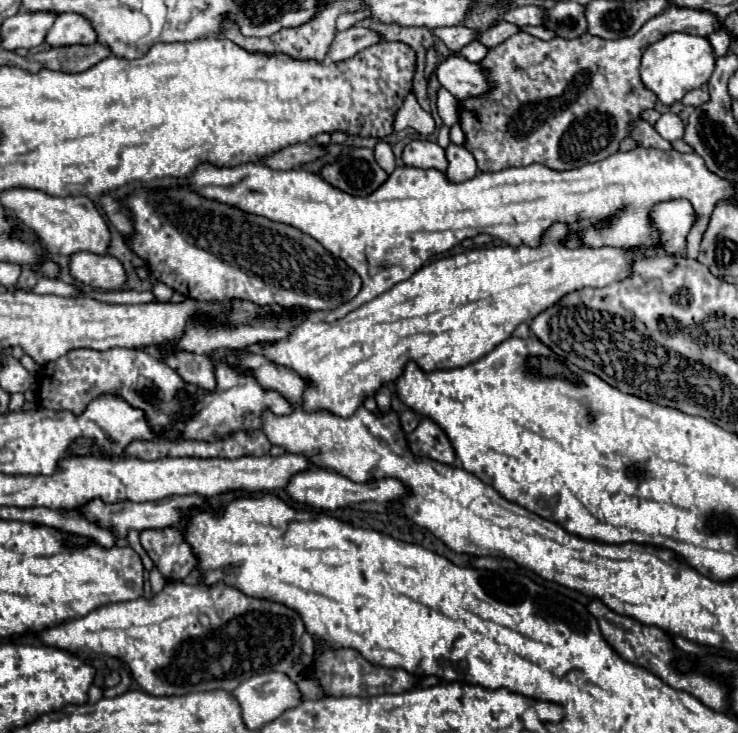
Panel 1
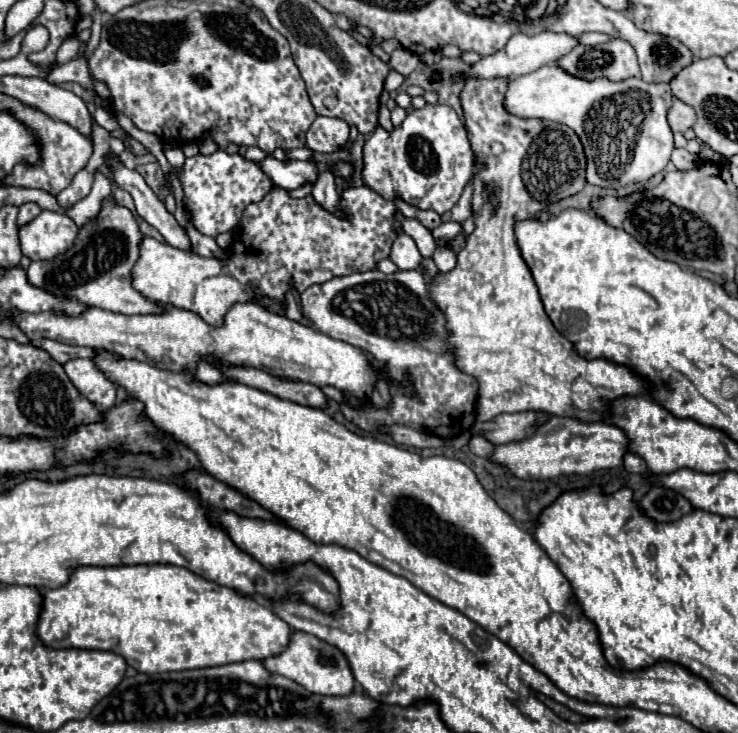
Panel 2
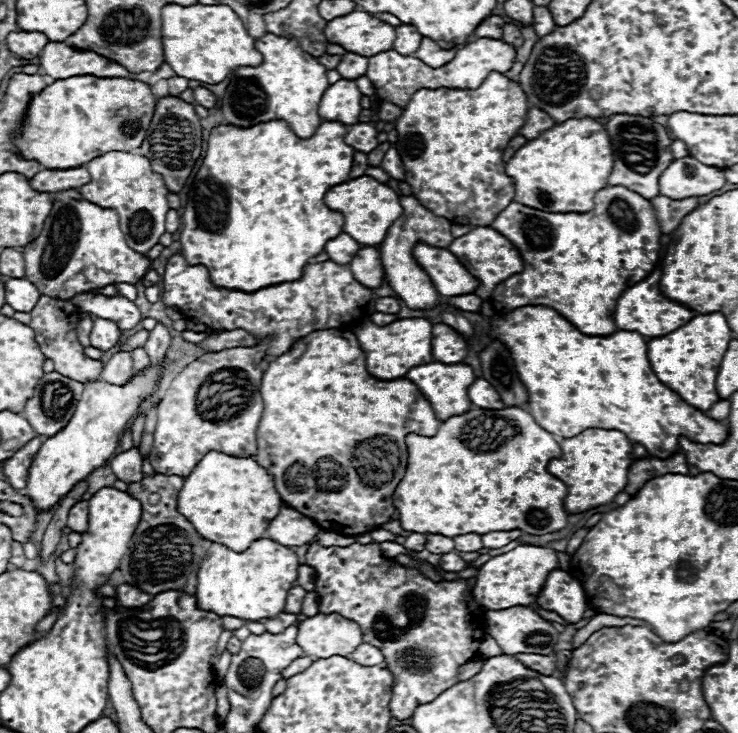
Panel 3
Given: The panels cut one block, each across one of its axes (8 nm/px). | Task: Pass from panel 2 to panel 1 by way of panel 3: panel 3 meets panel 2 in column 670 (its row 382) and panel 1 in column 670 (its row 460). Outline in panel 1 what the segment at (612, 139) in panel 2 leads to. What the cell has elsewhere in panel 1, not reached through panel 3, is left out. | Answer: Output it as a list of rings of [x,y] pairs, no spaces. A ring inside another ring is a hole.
[[[670,32],[656,44],[650,44],[642,56],[640,74],[646,84],[666,106],[672,106],[676,100],[682,100],[682,96],[688,90],[700,88],[704,82],[710,80],[714,72],[716,56],[712,52],[712,46],[708,38],[704,36],[692,36],[684,32]]]

